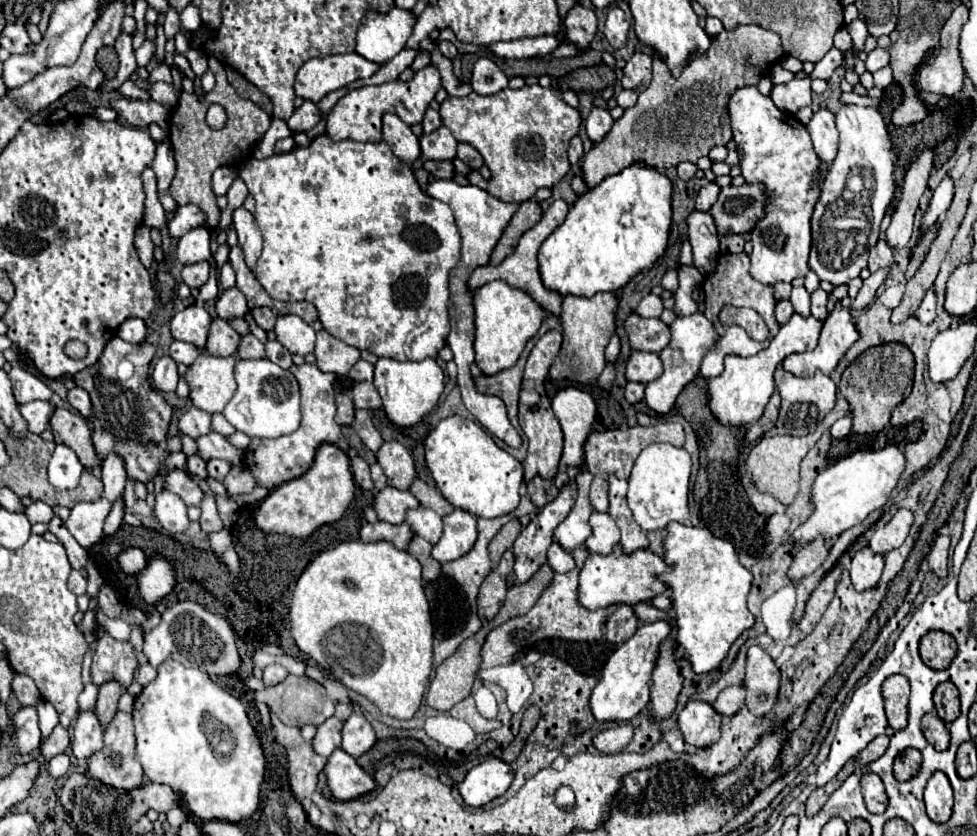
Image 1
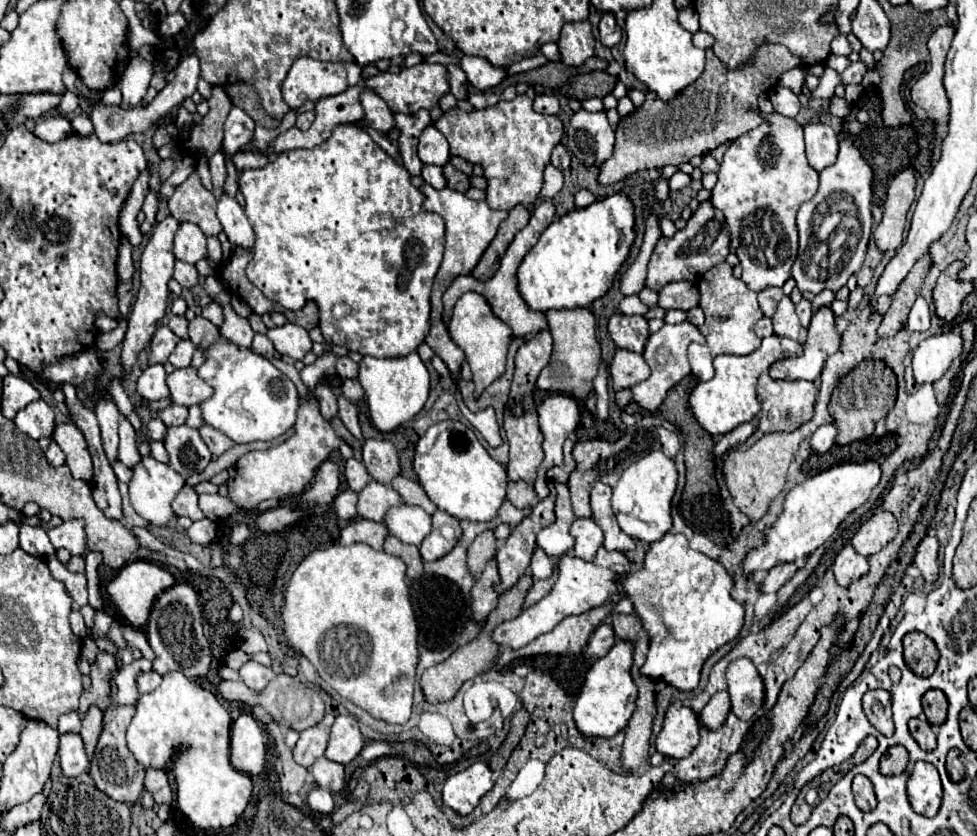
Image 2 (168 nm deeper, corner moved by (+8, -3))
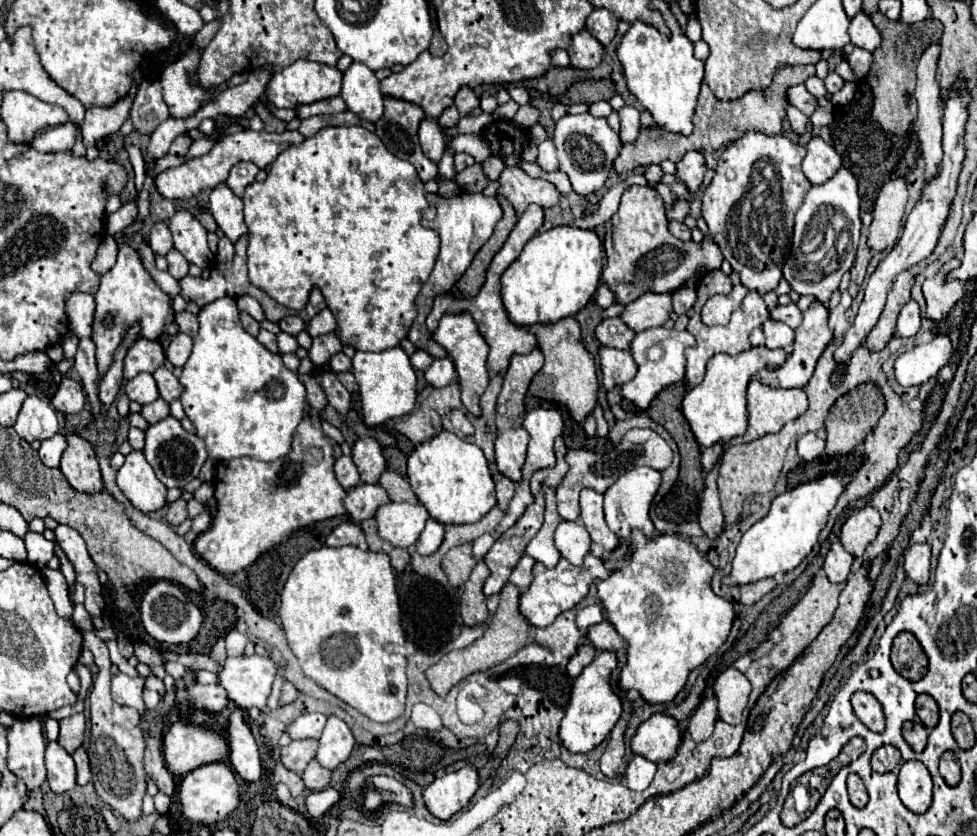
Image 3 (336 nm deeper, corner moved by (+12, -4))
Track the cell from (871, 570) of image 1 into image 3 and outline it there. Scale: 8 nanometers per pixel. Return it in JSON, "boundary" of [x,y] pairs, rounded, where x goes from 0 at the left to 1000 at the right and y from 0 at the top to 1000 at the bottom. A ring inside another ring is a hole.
{"boundary":[[[854,648],[843,670],[843,684],[850,696],[866,696],[874,665],[862,656],[860,648]]]}

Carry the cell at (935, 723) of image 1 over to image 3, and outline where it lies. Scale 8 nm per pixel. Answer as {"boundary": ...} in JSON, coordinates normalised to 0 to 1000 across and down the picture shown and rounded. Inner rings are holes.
{"boundary":[[[942,861],[925,864],[925,868],[923,868],[923,880],[925,880],[925,885],[929,888],[929,892],[931,892],[936,900],[944,900],[944,897],[948,895],[950,876],[948,876],[948,871],[944,868]]]}

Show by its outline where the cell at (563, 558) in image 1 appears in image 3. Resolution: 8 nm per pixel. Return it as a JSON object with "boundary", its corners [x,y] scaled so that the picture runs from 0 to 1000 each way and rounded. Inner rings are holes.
{"boundary":[[[534,665],[532,672],[528,675],[528,679],[524,682],[520,696],[526,699],[526,701],[530,701],[530,703],[538,703],[545,696],[545,677],[547,675],[549,672],[542,665]]]}

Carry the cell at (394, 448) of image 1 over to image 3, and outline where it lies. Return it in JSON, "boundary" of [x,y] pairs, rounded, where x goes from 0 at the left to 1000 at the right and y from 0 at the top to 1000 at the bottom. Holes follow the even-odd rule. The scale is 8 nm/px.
{"boundary":[[[368,524],[360,533],[360,550],[368,565],[371,577],[375,579],[385,579],[389,567],[395,562],[391,536],[383,524]]]}

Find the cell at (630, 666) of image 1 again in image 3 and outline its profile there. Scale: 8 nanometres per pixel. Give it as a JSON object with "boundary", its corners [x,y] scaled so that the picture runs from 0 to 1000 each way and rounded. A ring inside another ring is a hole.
{"boundary":[[[614,780],[598,801],[596,806],[588,813],[585,818],[585,830],[581,847],[577,852],[575,866],[573,866],[573,888],[579,892],[583,900],[598,902],[610,895],[614,888],[618,888],[633,864],[637,854],[637,840],[628,830],[624,821],[624,804],[631,799],[631,782],[628,780]]]}

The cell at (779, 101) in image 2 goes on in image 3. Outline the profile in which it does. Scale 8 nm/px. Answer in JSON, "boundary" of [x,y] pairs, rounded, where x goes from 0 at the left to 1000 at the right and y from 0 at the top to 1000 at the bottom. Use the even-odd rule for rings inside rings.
{"boundary":[[[807,127],[807,144],[809,144],[809,151],[811,151],[811,156],[813,156],[817,163],[821,163],[821,160],[825,158],[827,139],[825,139],[825,136],[821,136],[817,129],[813,129],[813,127]]]}

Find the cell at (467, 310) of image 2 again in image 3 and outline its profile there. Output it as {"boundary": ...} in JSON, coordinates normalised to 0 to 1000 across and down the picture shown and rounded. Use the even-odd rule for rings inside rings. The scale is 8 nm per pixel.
{"boundary":[[[456,376],[450,388],[448,395],[442,397],[442,404],[459,421],[459,426],[465,433],[467,447],[469,447],[469,459],[471,459],[471,469],[473,469],[473,483],[475,488],[485,495],[491,498],[491,486],[489,478],[493,474],[493,469],[497,467],[499,457],[502,457],[502,445],[497,443],[497,426],[499,426],[499,411],[497,407],[491,402],[487,385],[483,383],[481,376]]]}

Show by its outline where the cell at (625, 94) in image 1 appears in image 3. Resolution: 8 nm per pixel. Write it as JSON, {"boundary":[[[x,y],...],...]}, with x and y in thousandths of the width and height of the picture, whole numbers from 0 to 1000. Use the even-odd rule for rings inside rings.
{"boundary":[[[639,127],[633,132],[635,136],[635,170],[645,172],[653,165],[655,158],[655,134],[647,127]]]}

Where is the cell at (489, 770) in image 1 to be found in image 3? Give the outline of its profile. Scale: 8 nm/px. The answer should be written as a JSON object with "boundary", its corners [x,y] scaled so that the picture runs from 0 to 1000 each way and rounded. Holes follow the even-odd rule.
{"boundary":[[[475,916],[469,923],[446,931],[432,945],[436,967],[450,981],[459,981],[467,971],[475,969],[489,945],[489,926],[483,916]]]}

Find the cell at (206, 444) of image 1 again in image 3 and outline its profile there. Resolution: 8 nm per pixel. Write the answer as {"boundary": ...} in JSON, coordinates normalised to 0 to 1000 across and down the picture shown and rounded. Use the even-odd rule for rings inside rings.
{"boundary":[[[170,498],[168,502],[160,505],[158,510],[154,507],[147,519],[149,519],[149,533],[145,538],[147,548],[156,557],[156,562],[160,565],[160,572],[170,584],[188,584],[194,574],[199,574],[203,569],[207,555],[213,548],[211,533],[201,519],[190,517],[180,500]]]}

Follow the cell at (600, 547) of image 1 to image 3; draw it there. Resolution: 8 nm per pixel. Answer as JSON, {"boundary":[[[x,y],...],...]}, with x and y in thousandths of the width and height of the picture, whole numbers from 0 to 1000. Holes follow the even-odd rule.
{"boundary":[[[573,624],[567,636],[567,653],[583,675],[594,677],[604,660],[604,639],[594,624]]]}

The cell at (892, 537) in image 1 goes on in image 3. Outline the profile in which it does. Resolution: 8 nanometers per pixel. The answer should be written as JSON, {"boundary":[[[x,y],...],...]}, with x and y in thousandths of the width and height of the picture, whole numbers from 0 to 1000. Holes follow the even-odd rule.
{"boundary":[[[884,605],[880,610],[874,610],[866,620],[860,648],[872,665],[880,667],[886,653],[897,644],[899,634],[901,634],[901,615],[893,605]]]}

